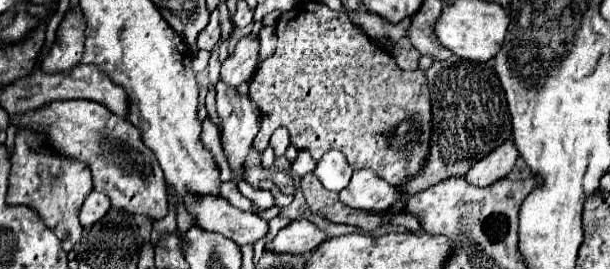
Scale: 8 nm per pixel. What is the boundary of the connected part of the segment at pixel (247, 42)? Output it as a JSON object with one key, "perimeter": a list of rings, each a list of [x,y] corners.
{"perimeter":[[[252,35],[240,39],[234,53],[222,63],[220,81],[224,81],[230,87],[238,87],[240,83],[250,81],[250,77],[256,71],[256,59],[258,59],[258,39]]]}

